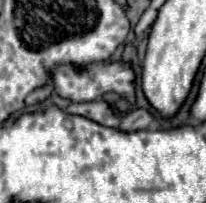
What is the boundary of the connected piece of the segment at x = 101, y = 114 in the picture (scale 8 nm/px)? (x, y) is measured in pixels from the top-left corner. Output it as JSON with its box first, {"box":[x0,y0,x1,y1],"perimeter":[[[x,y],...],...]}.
{"box":[66,101,120,129],"perimeter":[[[90,101],[90,103],[70,103],[70,107],[66,109],[70,115],[82,115],[98,125],[104,125],[104,127],[112,127],[116,129],[120,119],[112,113],[110,105],[104,103],[104,101]]]}

